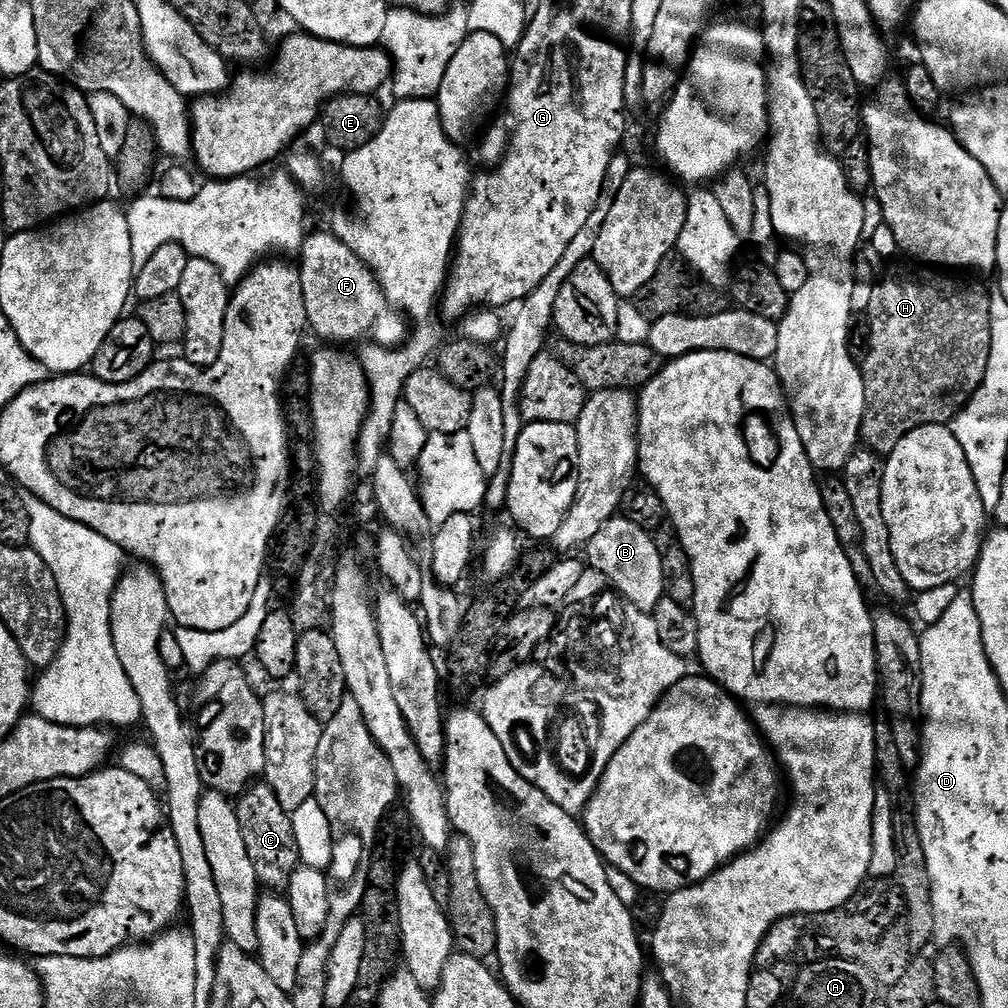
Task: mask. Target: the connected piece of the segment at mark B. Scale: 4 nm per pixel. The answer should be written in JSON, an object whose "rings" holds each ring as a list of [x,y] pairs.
{"rings":[[[613,518],[606,526],[602,526],[602,530],[598,530],[598,534],[594,534],[594,538],[586,545],[587,552],[587,563],[606,574],[609,585],[623,599],[638,610],[655,613],[656,607],[666,596],[664,575],[662,558],[656,549],[655,539],[645,528],[634,526],[634,522],[626,518]]]}

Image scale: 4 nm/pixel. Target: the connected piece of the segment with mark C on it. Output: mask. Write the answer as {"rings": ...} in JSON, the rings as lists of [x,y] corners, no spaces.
{"rings":[[[256,782],[239,797],[236,804],[238,822],[242,826],[242,838],[246,838],[246,852],[254,862],[256,877],[268,890],[284,890],[293,872],[300,864],[300,851],[294,836],[292,817],[278,802],[274,790],[266,782]]]}

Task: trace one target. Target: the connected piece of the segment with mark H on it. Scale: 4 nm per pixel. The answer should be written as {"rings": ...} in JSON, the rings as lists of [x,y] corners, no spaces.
{"rings":[[[936,270],[920,271],[924,272],[904,272],[877,283],[866,313],[868,351],[862,360],[866,410],[860,434],[867,450],[881,458],[894,452],[898,442],[911,436],[914,430],[955,420],[982,386],[990,362],[992,315],[989,293],[959,284],[951,280],[956,278]]]}

